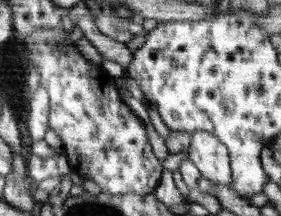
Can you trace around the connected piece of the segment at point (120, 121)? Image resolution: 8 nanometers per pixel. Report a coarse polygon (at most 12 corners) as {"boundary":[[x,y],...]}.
{"boundary":[[45,28],[23,40],[71,172],[153,193],[161,162],[115,78]]}

